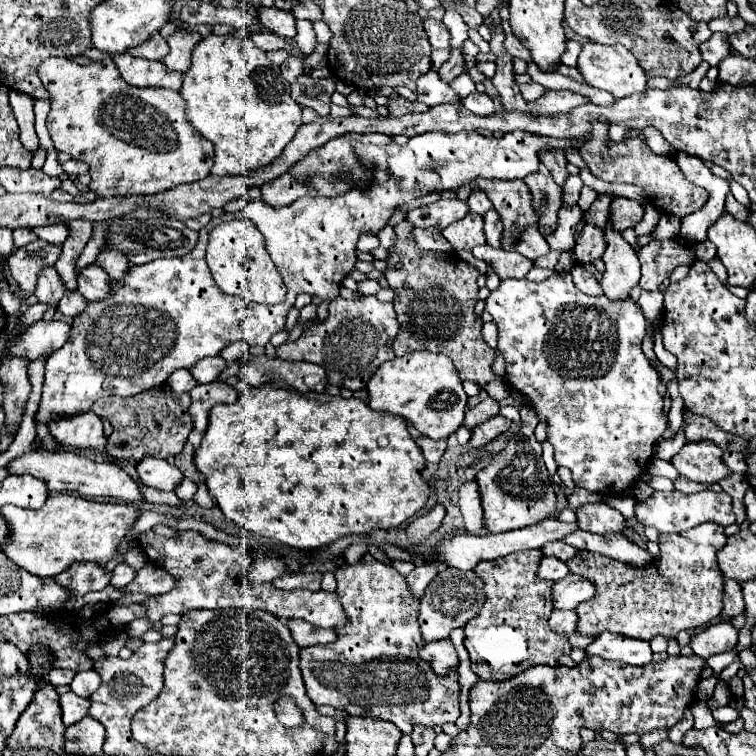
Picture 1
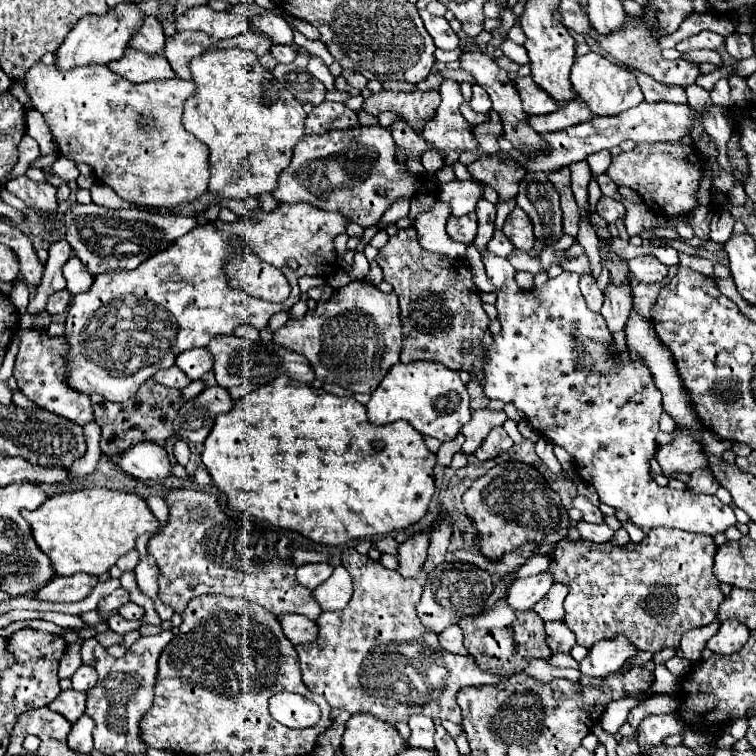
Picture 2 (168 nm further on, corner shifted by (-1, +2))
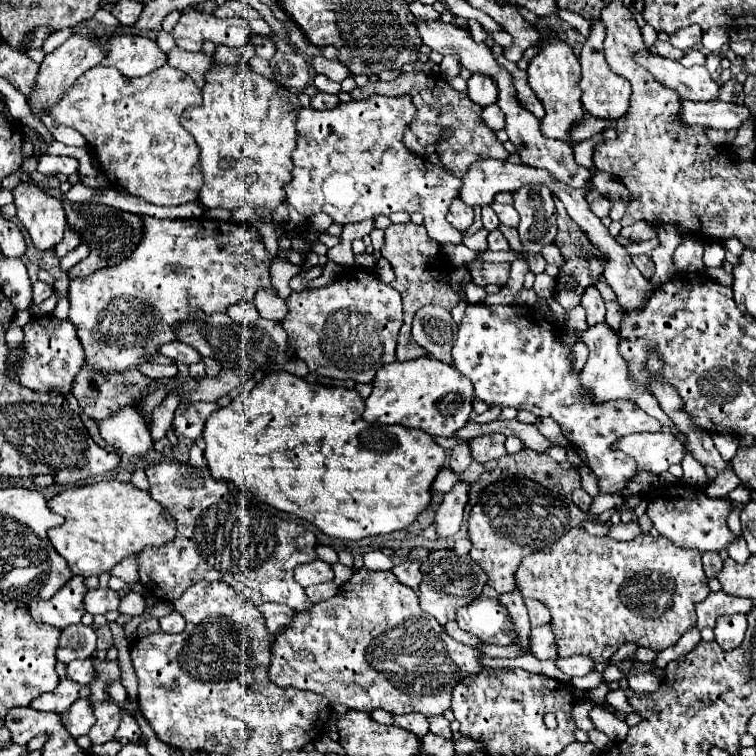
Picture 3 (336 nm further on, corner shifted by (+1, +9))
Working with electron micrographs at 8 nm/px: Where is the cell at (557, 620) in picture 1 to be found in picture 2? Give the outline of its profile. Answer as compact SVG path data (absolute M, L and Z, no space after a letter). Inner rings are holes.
M563 620L547 622L545 634L547 634L547 644L553 652L571 652L571 648L575 646L575 636L567 628L567 624L563 624Z

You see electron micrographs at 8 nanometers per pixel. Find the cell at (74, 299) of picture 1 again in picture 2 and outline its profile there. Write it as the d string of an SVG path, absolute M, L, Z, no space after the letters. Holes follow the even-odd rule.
M59 290L59 292L49 296L49 302L47 302L45 310L49 314L63 314L67 310L69 302L71 302L71 292L69 290Z

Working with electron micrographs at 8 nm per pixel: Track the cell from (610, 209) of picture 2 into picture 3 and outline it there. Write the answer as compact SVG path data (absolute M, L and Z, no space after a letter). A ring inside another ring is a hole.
M591 187L589 191L587 191L587 203L589 203L589 209L599 217L599 219L603 219L603 217L607 217L609 215L609 209L611 209L611 201L609 199L605 199L595 187Z

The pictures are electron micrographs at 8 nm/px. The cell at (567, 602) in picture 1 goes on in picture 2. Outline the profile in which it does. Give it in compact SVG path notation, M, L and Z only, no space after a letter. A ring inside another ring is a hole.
M553 584L551 590L535 604L535 612L545 620L563 620L561 616L565 616L565 596L569 594L569 586L567 584Z

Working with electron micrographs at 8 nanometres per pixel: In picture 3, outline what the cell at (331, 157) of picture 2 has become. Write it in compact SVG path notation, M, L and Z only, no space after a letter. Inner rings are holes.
M371 95L369 99L361 101L349 101L339 103L333 109L317 111L317 109L301 109L297 113L297 147L293 151L293 179L287 183L287 203L297 209L301 215L311 217L315 213L327 213L333 223L347 225L347 223L359 223L365 219L373 219L377 215L391 215L395 211L419 211L425 217L425 229L431 239L435 239L441 245L447 243L461 243L463 233L457 229L451 229L445 215L449 211L451 201L459 195L461 179L451 177L445 169L439 165L433 165L431 161L413 155L403 145L403 133L415 119L417 109L411 103L411 97L383 97L383 95Z

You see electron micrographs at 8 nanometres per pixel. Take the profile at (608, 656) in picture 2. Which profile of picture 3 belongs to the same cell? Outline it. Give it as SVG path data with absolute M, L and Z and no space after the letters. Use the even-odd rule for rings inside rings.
M569 657L569 659L557 659L555 665L567 675L567 677L583 677L593 669L593 661L589 657Z

